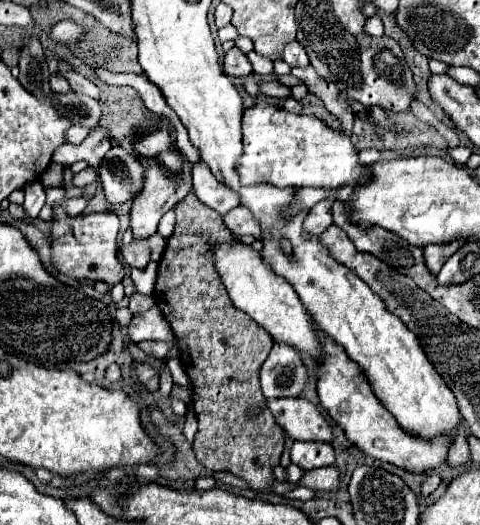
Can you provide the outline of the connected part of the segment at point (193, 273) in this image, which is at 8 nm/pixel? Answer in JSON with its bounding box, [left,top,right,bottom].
[153,193,285,491]

